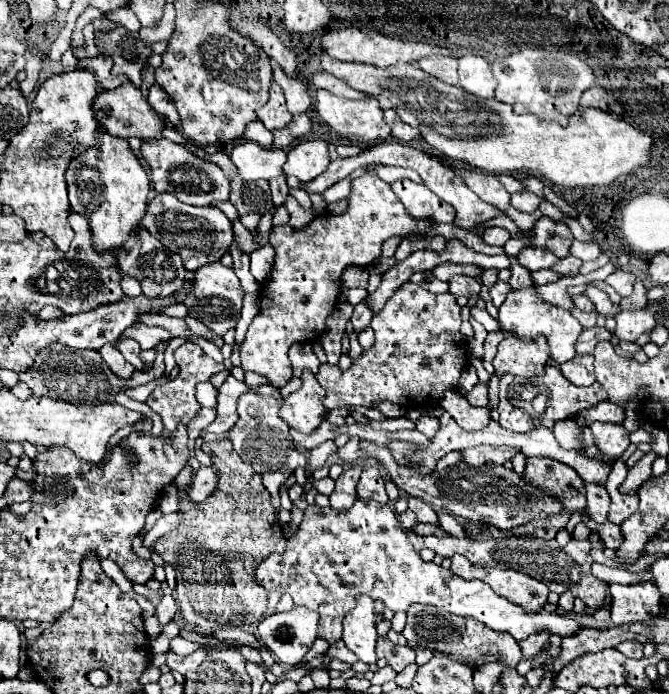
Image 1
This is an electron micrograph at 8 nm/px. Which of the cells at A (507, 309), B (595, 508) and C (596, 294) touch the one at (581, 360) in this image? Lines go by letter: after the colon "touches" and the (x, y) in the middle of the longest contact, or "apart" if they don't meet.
A: touches (569, 359)
B: apart
C: apart

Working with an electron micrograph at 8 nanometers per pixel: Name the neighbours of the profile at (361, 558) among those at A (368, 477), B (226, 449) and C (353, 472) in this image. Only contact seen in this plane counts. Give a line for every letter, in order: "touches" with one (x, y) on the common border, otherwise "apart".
A: touches (374, 500)
B: touches (258, 566)
C: touches (343, 509)

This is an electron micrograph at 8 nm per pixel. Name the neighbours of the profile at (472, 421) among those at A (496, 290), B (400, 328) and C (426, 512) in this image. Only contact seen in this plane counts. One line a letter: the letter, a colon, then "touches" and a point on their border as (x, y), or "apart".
A: apart
B: touches (444, 392)
C: apart

